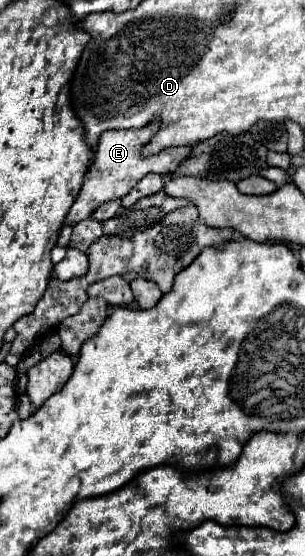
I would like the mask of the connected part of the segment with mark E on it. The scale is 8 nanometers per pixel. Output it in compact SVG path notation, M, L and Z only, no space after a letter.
M152 122L152 126L138 128L138 130L108 130L100 136L98 146L96 146L96 156L94 156L92 164L88 166L82 190L64 220L66 226L76 226L84 218L92 216L92 212L102 202L108 202L112 198L124 198L136 186L136 182L140 178L144 178L146 174L150 174L150 172L168 174L168 170L174 170L176 162L180 162L180 158L184 158L184 154L188 154L188 146L184 146L184 148L168 148L168 150L162 150L160 154L148 156L148 158L142 156L140 146L144 142L148 142L148 138L152 138L152 134L156 134L156 122Z

